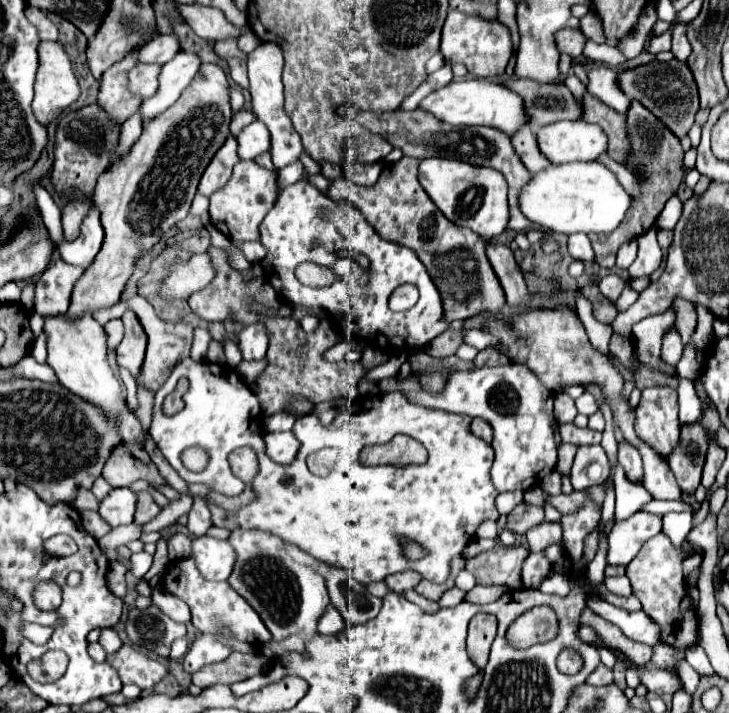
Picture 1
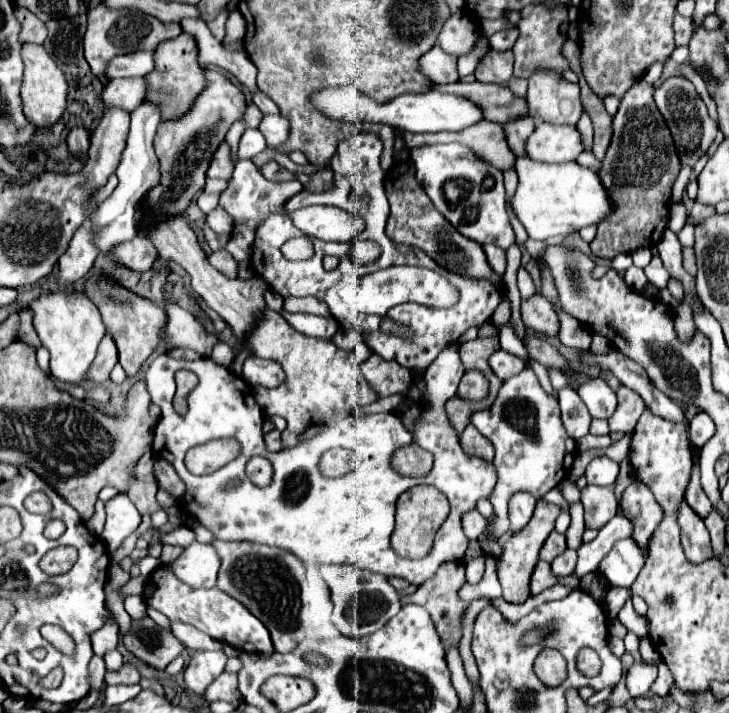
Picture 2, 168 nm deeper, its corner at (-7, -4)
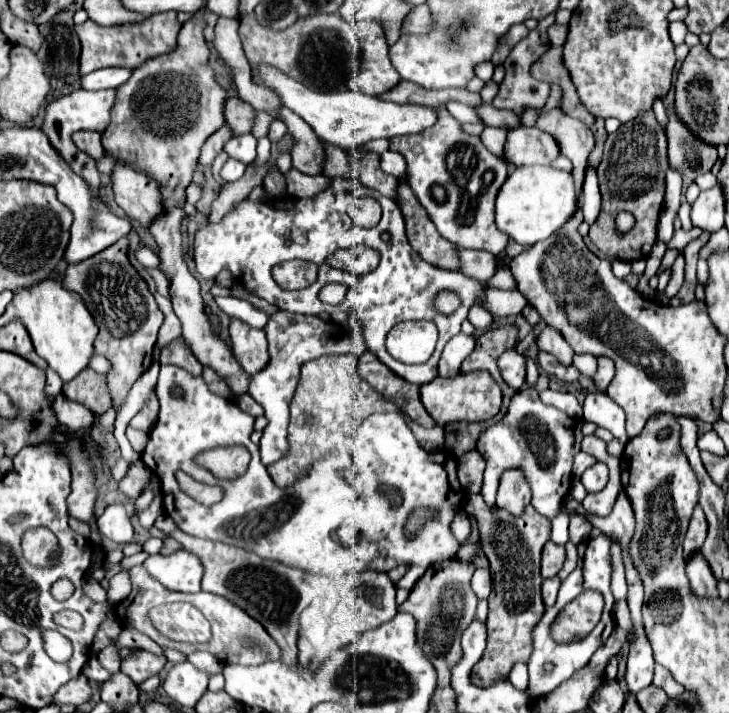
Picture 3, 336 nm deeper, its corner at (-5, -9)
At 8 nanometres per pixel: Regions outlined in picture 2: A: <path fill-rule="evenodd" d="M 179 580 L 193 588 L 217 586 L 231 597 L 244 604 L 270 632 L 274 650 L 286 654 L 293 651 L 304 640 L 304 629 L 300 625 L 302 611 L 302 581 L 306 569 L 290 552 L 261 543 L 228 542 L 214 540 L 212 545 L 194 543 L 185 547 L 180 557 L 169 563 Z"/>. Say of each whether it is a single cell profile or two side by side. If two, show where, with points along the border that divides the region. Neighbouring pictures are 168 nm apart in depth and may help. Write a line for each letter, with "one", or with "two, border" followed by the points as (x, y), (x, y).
A: two, border (213, 544), (221, 561), (217, 574), (217, 585)

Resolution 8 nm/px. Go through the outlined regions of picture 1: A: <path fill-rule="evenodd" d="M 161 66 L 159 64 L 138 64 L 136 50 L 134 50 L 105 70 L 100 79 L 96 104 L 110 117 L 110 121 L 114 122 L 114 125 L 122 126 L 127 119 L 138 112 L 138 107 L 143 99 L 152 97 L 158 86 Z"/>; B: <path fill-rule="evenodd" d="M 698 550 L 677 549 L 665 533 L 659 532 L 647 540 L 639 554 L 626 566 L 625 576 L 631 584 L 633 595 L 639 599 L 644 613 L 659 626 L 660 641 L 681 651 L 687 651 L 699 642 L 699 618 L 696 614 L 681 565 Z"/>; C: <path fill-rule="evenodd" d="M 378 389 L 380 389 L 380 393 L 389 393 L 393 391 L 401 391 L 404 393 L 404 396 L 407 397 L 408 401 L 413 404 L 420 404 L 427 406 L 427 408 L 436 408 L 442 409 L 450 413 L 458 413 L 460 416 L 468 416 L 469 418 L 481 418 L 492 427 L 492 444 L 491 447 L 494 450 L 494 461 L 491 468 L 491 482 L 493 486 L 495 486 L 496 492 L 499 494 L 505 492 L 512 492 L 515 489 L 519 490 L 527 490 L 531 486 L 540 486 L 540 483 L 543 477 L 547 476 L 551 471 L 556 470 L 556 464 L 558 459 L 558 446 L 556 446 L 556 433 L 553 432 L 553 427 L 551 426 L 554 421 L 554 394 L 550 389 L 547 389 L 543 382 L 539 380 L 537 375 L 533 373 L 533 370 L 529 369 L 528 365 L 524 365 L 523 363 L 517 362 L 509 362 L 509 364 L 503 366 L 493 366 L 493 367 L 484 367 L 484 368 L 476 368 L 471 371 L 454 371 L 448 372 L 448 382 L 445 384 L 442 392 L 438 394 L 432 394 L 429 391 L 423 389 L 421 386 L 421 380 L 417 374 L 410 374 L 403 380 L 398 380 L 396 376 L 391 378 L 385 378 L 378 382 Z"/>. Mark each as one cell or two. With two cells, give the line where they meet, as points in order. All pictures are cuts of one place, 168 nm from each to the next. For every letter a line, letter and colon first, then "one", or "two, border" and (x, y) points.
A: two, border (137, 64), (126, 75), (126, 89), (142, 99)
B: one
C: one

